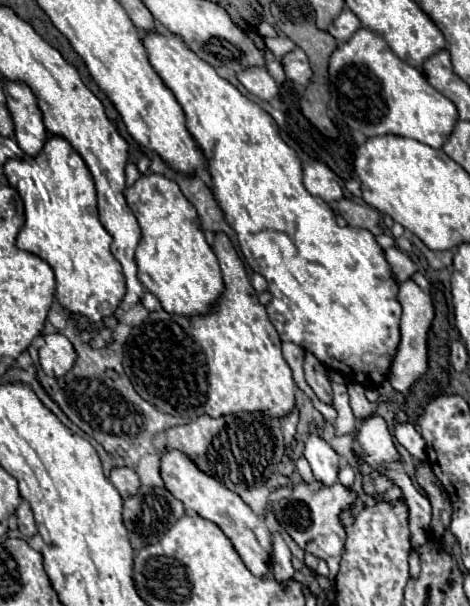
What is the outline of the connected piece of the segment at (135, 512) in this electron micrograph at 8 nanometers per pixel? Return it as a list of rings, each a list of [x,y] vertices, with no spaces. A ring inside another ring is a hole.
[[[140,486],[138,494],[124,500],[124,524],[130,532],[132,548],[136,548],[136,550],[158,542],[182,516],[184,516],[182,502],[176,500],[166,488]]]

